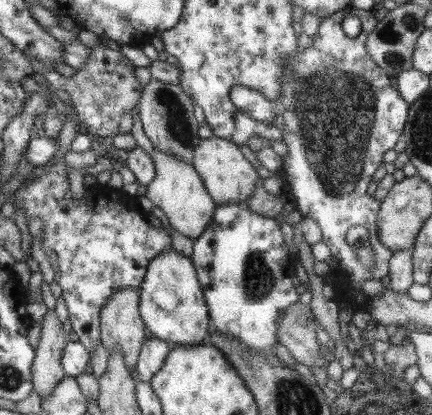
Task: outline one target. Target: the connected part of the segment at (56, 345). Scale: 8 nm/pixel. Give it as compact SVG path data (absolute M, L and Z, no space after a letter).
M48 310L43 317L42 335L32 367L33 388L41 399L50 395L51 391L67 377L62 365L65 344L67 334L63 332L63 324L55 311Z

